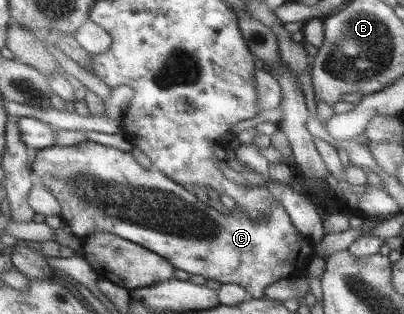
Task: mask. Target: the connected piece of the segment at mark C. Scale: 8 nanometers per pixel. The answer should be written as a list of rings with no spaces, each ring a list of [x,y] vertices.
[[[86,139],[86,141],[79,145],[56,146],[54,144],[51,147],[42,150],[34,150],[34,152],[35,160],[34,164],[32,164],[32,170],[35,172],[35,179],[38,182],[42,182],[42,185],[46,185],[48,190],[52,191],[52,194],[58,198],[61,207],[63,208],[61,218],[64,222],[69,224],[72,234],[76,235],[78,238],[85,239],[89,234],[94,234],[98,231],[112,232],[121,238],[126,238],[126,240],[130,240],[135,244],[140,244],[145,248],[157,252],[160,256],[165,256],[177,269],[185,270],[192,275],[198,274],[204,276],[204,278],[216,280],[221,284],[234,283],[243,285],[253,298],[264,298],[264,296],[266,296],[266,288],[268,288],[270,284],[274,284],[282,279],[301,276],[301,274],[306,271],[308,260],[316,255],[316,241],[310,237],[306,237],[304,233],[301,233],[296,226],[294,226],[290,213],[288,213],[284,204],[280,201],[274,201],[274,205],[272,205],[272,209],[270,209],[270,217],[268,217],[266,221],[256,221],[256,219],[252,219],[252,217],[248,215],[248,211],[246,211],[244,207],[240,206],[236,206],[236,208],[230,210],[228,214],[218,212],[216,208],[212,208],[212,206],[207,203],[201,202],[200,198],[198,198],[192,190],[178,184],[174,179],[166,175],[165,172],[154,167],[144,168],[144,166],[140,166],[140,164],[136,162],[136,158],[134,158],[130,152],[114,148],[114,146],[104,146],[104,144],[98,144],[98,142],[92,142]]]

